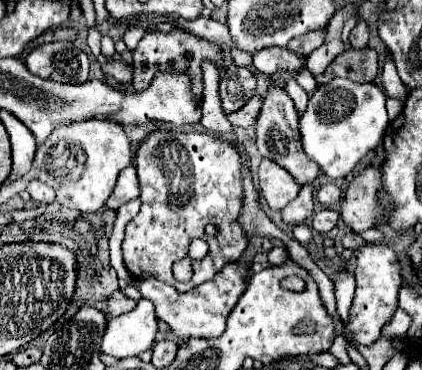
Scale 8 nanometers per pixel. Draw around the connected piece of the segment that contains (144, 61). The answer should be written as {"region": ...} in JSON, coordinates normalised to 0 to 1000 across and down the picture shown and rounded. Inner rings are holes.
{"region":[[[405,78],[400,89],[353,84],[329,111],[325,132],[315,138],[315,181],[320,181],[315,235],[320,241],[344,241],[377,192],[438,192],[457,219],[462,251],[476,257],[481,251],[481,203],[476,203],[476,165],[481,159],[500,159],[514,181],[528,176],[528,143],[519,138],[519,127],[495,116],[495,111],[481,111],[481,105],[462,100],[448,84],[434,84],[434,78]]]}

